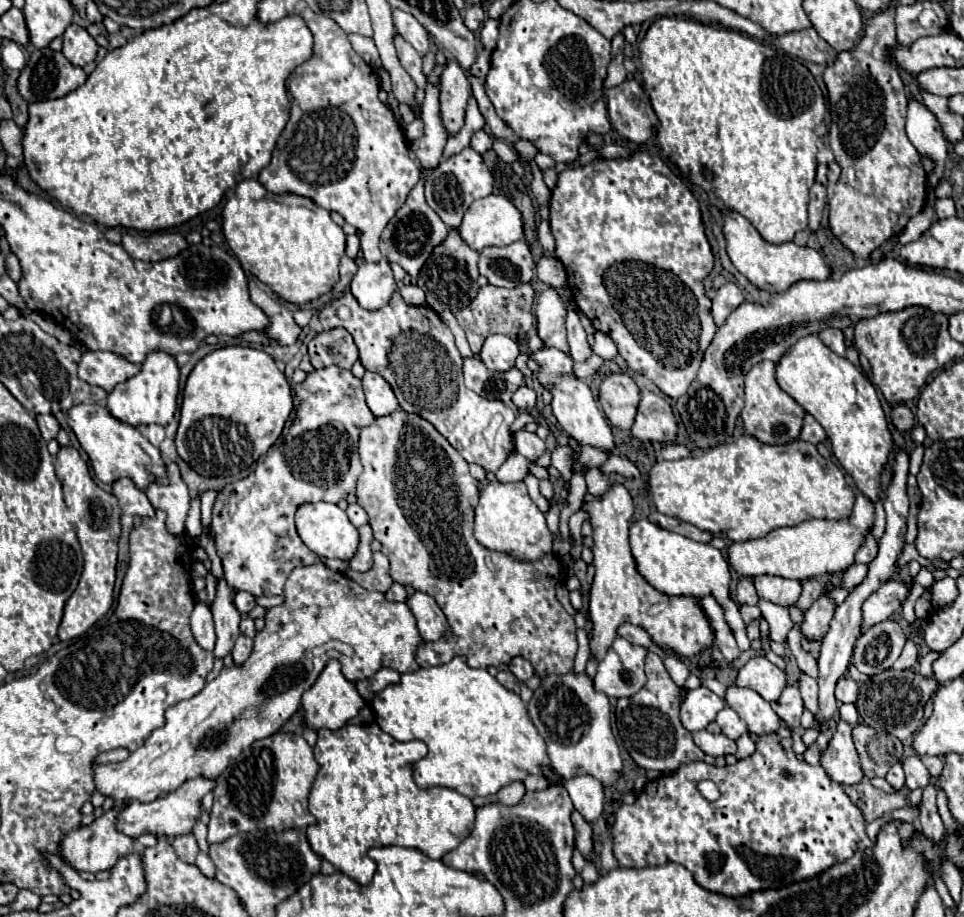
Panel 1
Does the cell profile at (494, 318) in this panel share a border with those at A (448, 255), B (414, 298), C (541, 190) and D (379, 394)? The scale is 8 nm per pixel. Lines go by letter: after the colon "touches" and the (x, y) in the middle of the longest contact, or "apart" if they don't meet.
A: touches (470, 302)
B: apart
C: apart
D: apart

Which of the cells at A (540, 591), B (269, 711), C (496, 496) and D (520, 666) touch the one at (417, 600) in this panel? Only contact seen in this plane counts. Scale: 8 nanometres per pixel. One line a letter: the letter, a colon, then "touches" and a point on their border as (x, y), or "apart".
A: touches (441, 610)
B: touches (415, 620)
C: apart
D: apart

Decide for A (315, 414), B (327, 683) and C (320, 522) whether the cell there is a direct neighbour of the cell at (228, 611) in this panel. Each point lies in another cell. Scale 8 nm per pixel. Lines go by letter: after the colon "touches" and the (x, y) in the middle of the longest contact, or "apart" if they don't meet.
A: touches (229, 584)
B: apart
C: apart

